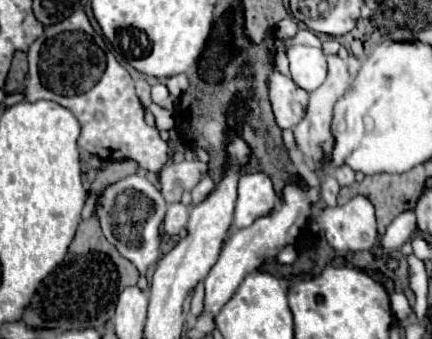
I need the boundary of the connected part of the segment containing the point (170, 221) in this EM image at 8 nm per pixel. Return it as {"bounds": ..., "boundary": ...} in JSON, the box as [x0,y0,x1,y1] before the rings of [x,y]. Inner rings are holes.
{"bounds":[163,203,189,235],"boundary":[[[183,203],[169,205],[167,217],[165,217],[165,223],[163,223],[165,233],[177,235],[187,225],[187,219],[189,219],[189,207],[187,205],[183,205]]]}

